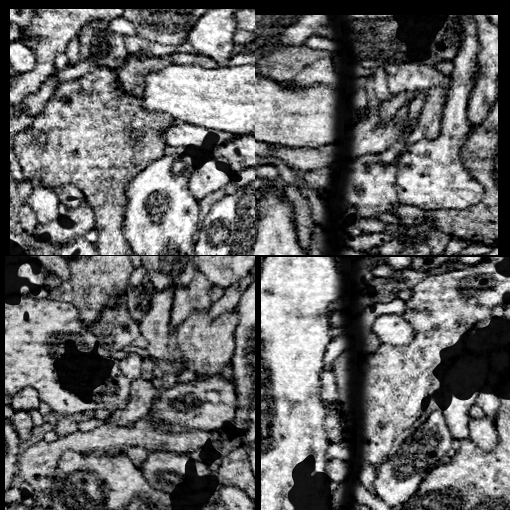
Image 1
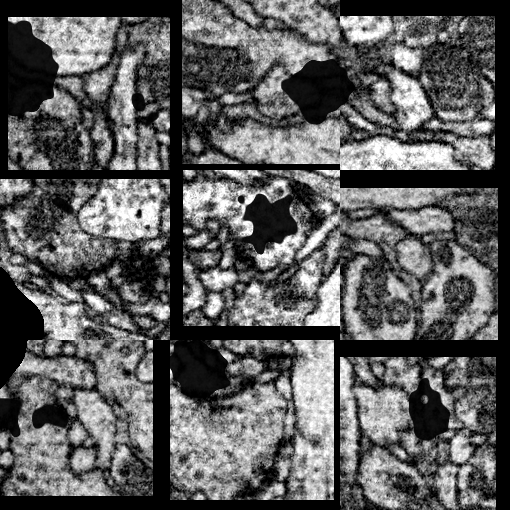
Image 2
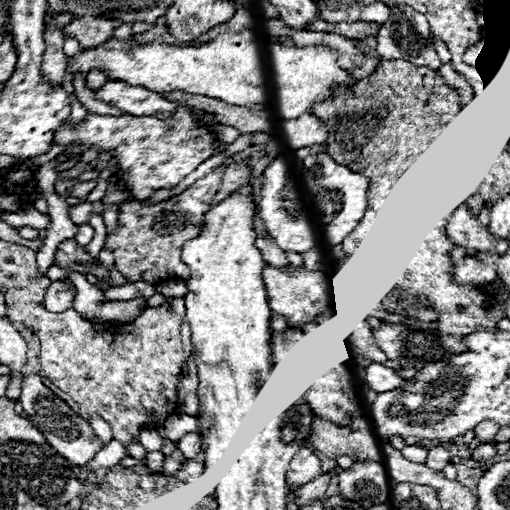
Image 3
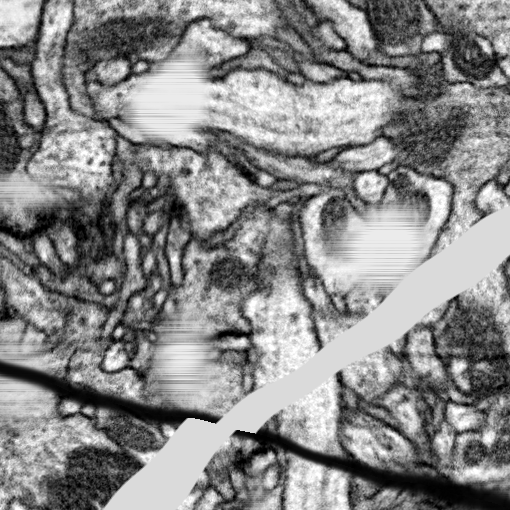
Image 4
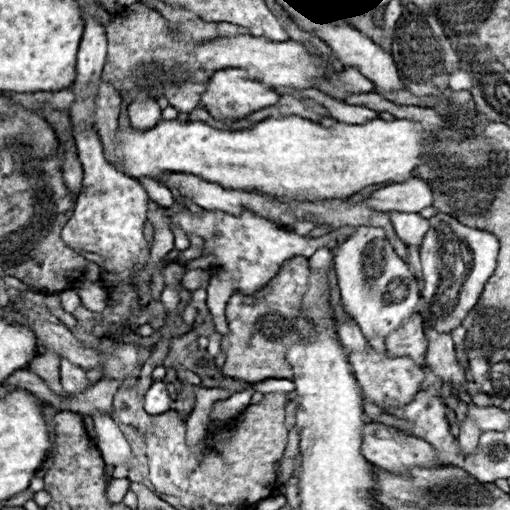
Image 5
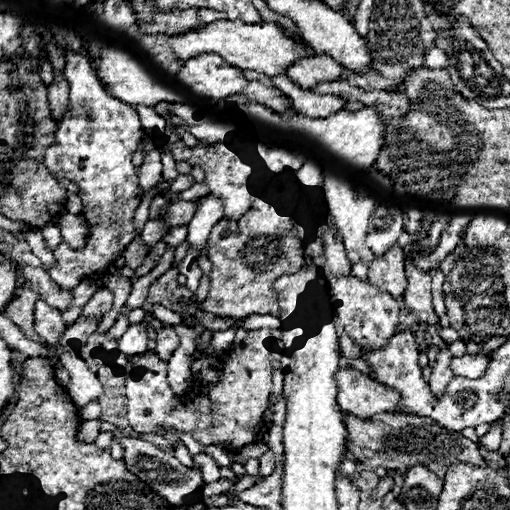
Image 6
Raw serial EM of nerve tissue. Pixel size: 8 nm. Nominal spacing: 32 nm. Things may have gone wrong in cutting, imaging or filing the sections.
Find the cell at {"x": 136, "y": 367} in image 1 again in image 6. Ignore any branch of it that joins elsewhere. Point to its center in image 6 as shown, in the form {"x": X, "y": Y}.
{"x": 467, "y": 366}

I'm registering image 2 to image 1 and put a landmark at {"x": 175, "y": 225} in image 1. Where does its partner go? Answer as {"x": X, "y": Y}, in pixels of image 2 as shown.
{"x": 439, "y": 307}

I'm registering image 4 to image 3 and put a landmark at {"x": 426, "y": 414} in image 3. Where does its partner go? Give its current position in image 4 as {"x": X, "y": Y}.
{"x": 500, "y": 452}

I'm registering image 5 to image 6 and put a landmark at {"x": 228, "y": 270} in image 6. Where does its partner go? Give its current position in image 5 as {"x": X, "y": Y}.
{"x": 246, "y": 339}

